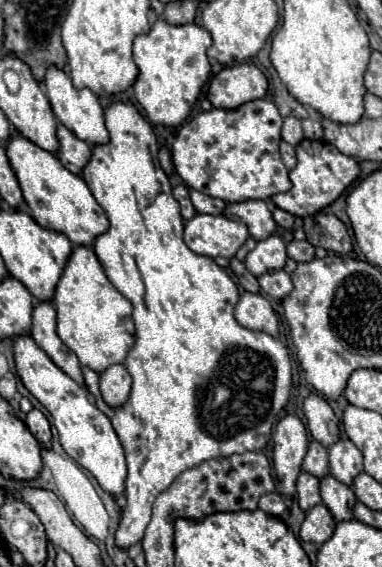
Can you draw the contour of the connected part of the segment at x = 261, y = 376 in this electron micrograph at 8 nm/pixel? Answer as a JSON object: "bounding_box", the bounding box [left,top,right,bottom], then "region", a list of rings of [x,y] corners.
{"bounding_box":[83,102,291,550],"region":[[[111,102],[105,110],[105,126],[107,126],[107,132],[109,132],[109,142],[107,144],[95,144],[93,146],[93,154],[87,162],[87,166],[83,168],[83,180],[87,182],[87,186],[91,188],[95,200],[103,206],[107,218],[109,218],[109,230],[99,234],[95,238],[95,244],[93,244],[93,250],[97,254],[97,258],[101,260],[101,266],[107,274],[107,278],[111,280],[111,284],[133,304],[133,322],[135,322],[135,344],[131,346],[127,358],[125,358],[125,368],[127,372],[131,374],[133,378],[133,388],[131,388],[131,394],[129,394],[129,400],[117,408],[111,408],[105,404],[105,400],[101,398],[101,392],[99,392],[99,375],[91,368],[83,366],[83,376],[85,376],[85,388],[89,390],[89,394],[95,396],[95,406],[111,420],[121,444],[123,444],[123,450],[125,450],[125,456],[127,456],[127,480],[125,480],[125,506],[121,508],[121,516],[119,516],[119,528],[115,532],[115,546],[121,548],[121,550],[129,550],[133,544],[137,544],[141,538],[143,538],[143,532],[151,520],[151,506],[153,506],[153,500],[165,492],[171,482],[183,472],[183,470],[189,470],[205,460],[211,460],[211,458],[219,458],[219,456],[231,456],[231,454],[243,454],[243,452],[249,452],[249,450],[261,450],[269,438],[271,438],[271,430],[273,430],[273,424],[277,420],[277,414],[283,410],[283,406],[287,404],[289,400],[289,390],[291,390],[291,364],[289,364],[289,354],[287,354],[287,348],[273,336],[265,334],[265,332],[253,332],[253,330],[247,330],[245,326],[237,324],[237,320],[233,318],[233,306],[235,302],[239,300],[239,290],[235,286],[235,282],[229,278],[229,274],[215,264],[213,258],[203,258],[199,254],[193,254],[185,242],[183,242],[183,218],[179,214],[179,202],[173,198],[171,194],[171,184],[169,184],[169,178],[167,174],[161,170],[159,162],[157,162],[157,140],[155,140],[155,134],[153,134],[153,128],[149,126],[149,122],[139,114],[139,110],[131,104],[131,102]]]}

